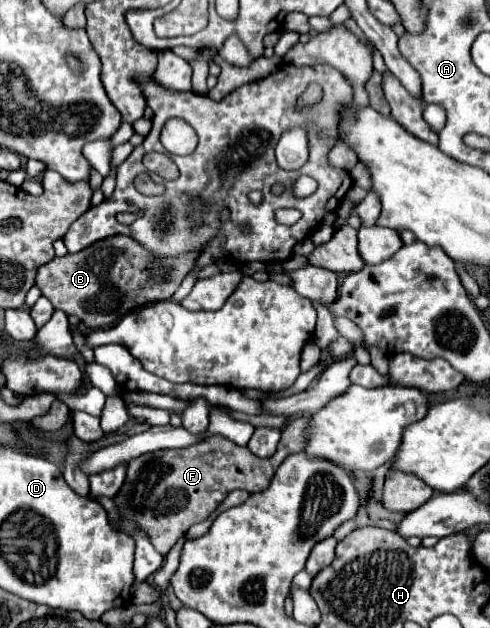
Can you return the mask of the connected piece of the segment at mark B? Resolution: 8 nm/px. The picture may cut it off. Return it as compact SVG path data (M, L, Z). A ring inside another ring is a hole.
M113 235L89 245L79 253L55 257L47 265L39 267L35 285L55 309L79 317L89 329L101 329L117 323L137 307L171 299L185 275L193 269L195 255L195 251L189 251L169 259L155 255L149 257L149 251L135 239L127 235Z

